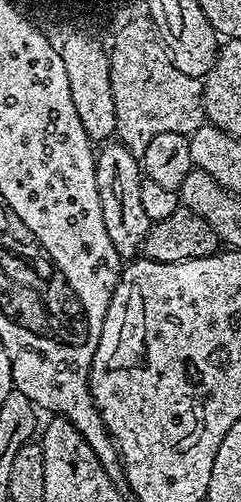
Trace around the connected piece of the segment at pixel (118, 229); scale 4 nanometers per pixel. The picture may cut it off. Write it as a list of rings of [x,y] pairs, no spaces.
[[[118,143],[104,144],[96,154],[95,178],[98,185],[98,199],[101,200],[101,213],[105,231],[112,240],[113,249],[120,260],[136,258],[142,250],[145,235],[153,222],[142,209],[140,183],[143,180],[140,160]]]

